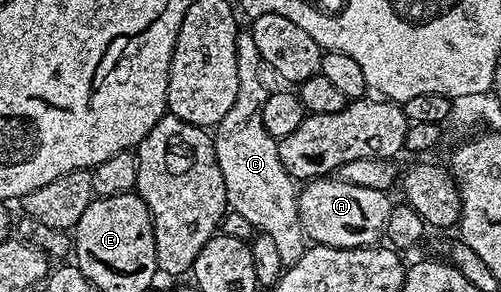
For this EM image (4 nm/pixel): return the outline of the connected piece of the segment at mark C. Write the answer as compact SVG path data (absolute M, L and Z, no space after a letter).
M244 28L237 33L236 55L238 56L238 96L234 96L234 108L230 108L230 112L226 112L226 116L222 116L222 120L214 127L218 168L222 168L222 180L226 184L226 200L230 209L238 212L238 216L250 220L253 231L274 239L274 245L282 256L282 264L287 268L293 266L303 256L306 249L306 235L296 204L297 183L286 172L286 168L282 168L282 160L278 156L279 141L272 138L270 132L266 132L266 124L262 124L262 104L266 104L270 90L269 87L264 87L264 82L260 79L262 63L258 44L254 44L251 29Z

